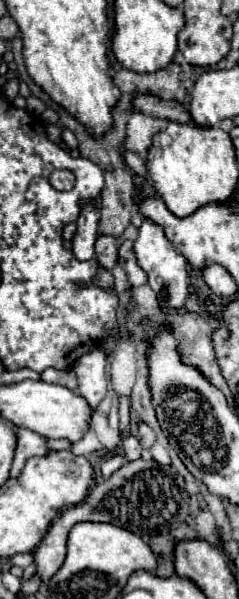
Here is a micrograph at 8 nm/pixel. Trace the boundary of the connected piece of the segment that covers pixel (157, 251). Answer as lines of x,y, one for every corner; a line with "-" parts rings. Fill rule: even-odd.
144,220
138,230
138,240
134,242
134,254
138,266
148,274
150,288
158,294
158,302
162,310
180,310
188,298
188,262
186,258
168,242
162,228
150,220

